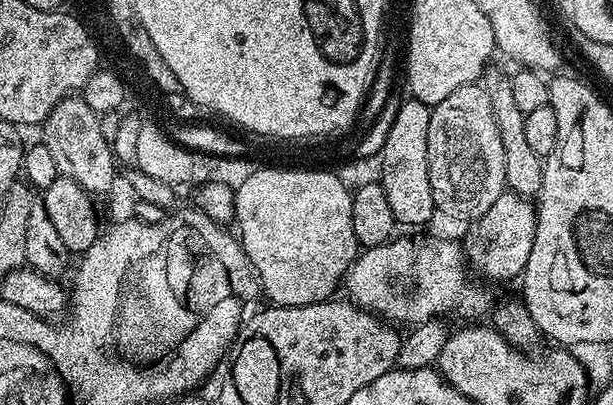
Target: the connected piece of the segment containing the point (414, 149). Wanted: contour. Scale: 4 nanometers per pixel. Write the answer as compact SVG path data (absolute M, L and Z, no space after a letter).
M412 99L402 100L399 115L387 131L387 143L383 143L379 154L381 177L379 183L387 195L391 215L395 215L398 226L425 225L435 217L435 206L431 195L431 175L427 167L427 123L431 123L430 106Z

